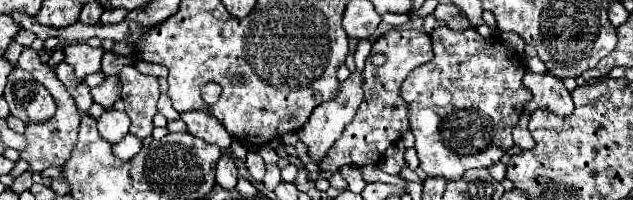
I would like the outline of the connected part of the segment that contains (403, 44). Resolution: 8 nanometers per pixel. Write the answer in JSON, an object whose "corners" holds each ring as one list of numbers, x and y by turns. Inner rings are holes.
{"corners":[[392,29,373,43,371,55,375,55,375,53,383,53,387,57,387,61,385,61,385,65,375,67,367,59,365,69,363,69,363,91,365,91,363,103,359,105,357,115,347,125,347,129,343,131,339,141,335,141,335,145,321,159,321,163,319,163,321,171,337,171,343,165,353,165,353,167,377,165,381,161,381,157,385,155,387,147,397,143,403,137,403,131,409,129,407,109,405,109,405,101,401,101,401,97,399,97,399,89,401,89,401,83,405,81,405,77,417,65,421,65,433,57,431,37,427,33,415,30],[377,43,393,43,393,45,375,49]]}

